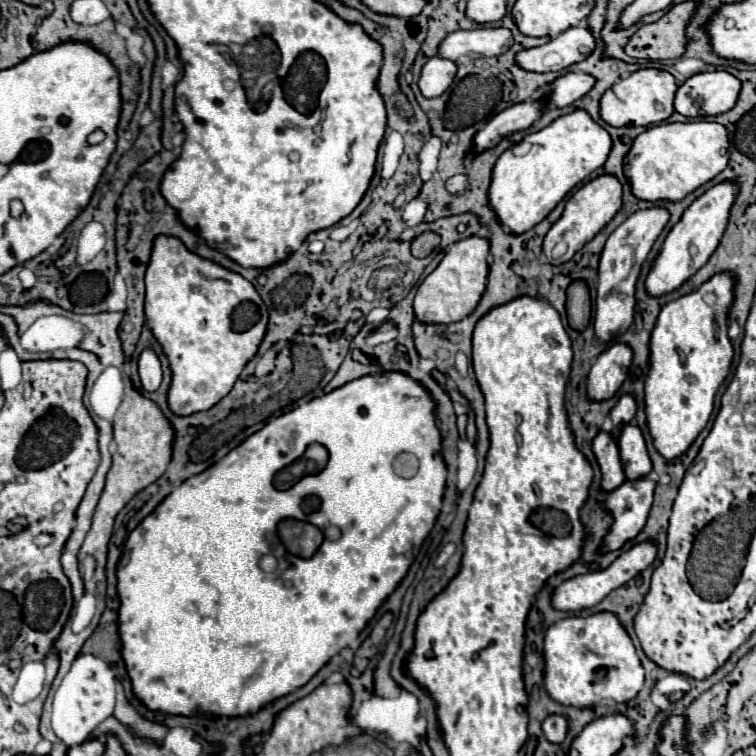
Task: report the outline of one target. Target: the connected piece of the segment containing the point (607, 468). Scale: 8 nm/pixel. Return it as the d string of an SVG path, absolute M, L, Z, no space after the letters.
M599 432L597 438L593 440L593 452L603 472L603 482L601 482L603 490L611 492L619 488L625 482L625 470L619 456L617 440L609 432Z

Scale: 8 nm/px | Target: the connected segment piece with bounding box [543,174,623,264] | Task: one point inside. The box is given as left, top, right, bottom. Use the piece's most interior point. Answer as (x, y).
(595, 203)

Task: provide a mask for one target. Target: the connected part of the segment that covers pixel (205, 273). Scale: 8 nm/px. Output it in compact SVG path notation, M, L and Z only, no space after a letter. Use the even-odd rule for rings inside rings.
M159 234L153 240L145 284L145 316L173 372L169 408L181 416L209 410L231 392L241 370L257 354L267 334L269 310L263 298L247 278L189 252L179 238L167 234ZM241 302L255 306L257 322L249 330L235 332L231 322Z

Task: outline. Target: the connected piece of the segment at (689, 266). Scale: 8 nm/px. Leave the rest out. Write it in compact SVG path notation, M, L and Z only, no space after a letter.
M725 180L709 188L705 194L701 194L681 216L681 220L671 228L667 234L663 248L659 256L655 258L655 264L647 276L647 292L651 296L661 296L667 292L677 290L687 278L691 278L715 252L719 246L719 240L727 228L731 208L739 196L739 186L735 180Z

